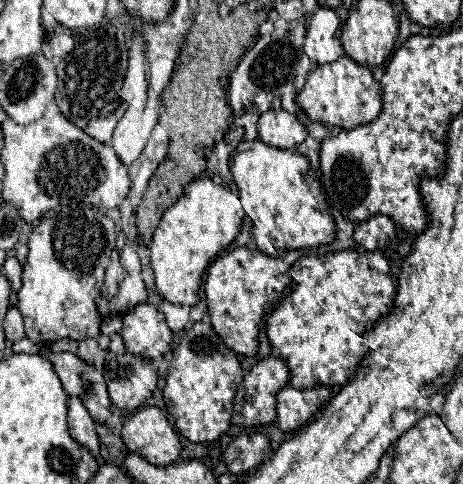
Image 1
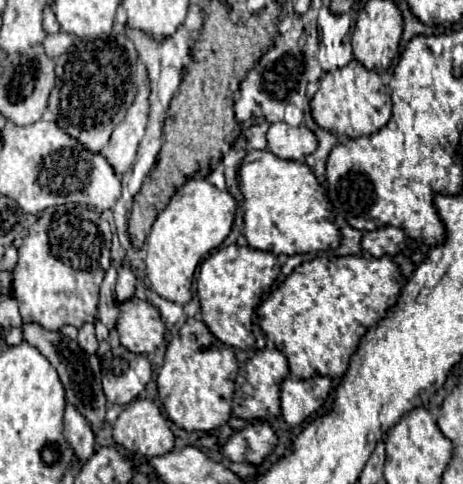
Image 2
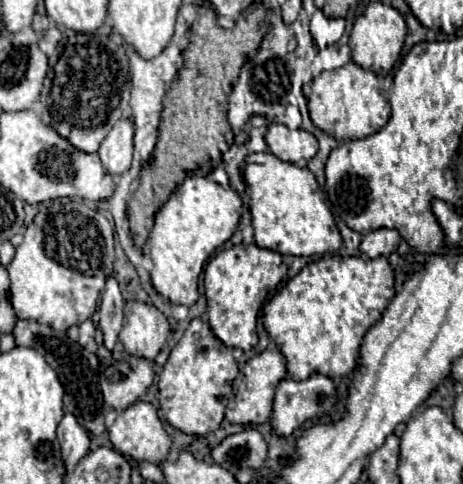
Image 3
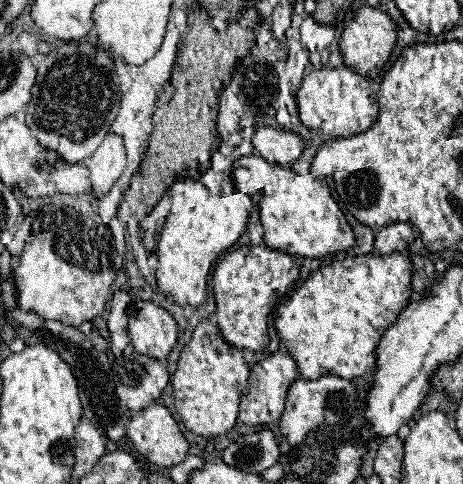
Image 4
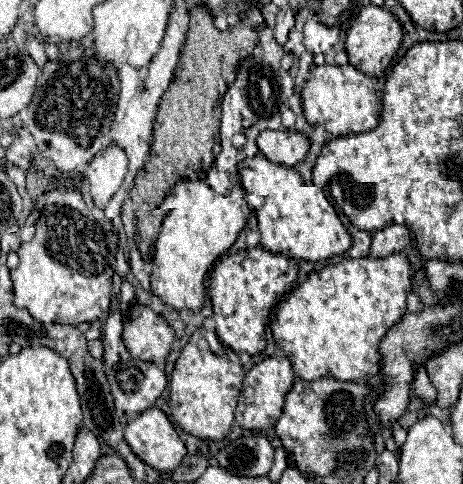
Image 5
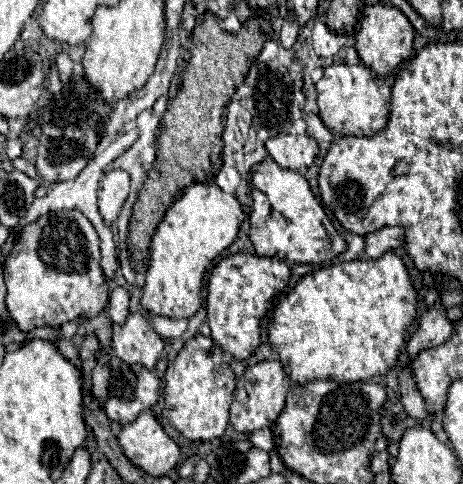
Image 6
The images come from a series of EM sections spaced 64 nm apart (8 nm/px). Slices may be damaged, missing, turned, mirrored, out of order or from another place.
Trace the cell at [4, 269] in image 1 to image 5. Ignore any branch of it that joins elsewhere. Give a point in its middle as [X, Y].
[10, 240]

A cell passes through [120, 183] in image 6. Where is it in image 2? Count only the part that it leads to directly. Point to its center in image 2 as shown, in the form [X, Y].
[122, 153]

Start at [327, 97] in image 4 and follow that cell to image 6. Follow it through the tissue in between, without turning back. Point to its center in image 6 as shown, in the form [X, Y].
[352, 101]

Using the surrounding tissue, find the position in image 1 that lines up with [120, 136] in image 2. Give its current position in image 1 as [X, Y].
[125, 136]

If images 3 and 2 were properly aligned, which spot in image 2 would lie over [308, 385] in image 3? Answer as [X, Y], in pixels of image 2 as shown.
[311, 385]

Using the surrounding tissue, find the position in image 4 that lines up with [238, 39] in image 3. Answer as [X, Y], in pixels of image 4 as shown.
[231, 40]

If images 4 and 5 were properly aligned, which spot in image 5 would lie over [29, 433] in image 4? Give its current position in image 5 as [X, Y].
[25, 435]

